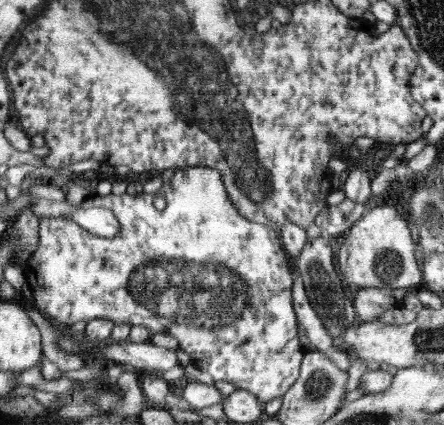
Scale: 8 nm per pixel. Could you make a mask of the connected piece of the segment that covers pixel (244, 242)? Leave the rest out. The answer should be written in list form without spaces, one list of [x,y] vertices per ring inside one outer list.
[[[183,167],[175,172],[175,176],[169,183],[163,184],[163,189],[155,195],[141,192],[137,195],[130,195],[127,192],[121,195],[107,195],[107,197],[93,197],[83,203],[83,207],[102,208],[109,207],[113,215],[119,221],[119,232],[112,238],[99,237],[92,234],[71,219],[63,217],[39,217],[39,235],[37,249],[24,264],[26,282],[32,290],[35,303],[39,311],[42,311],[47,318],[50,318],[60,325],[72,326],[77,321],[89,323],[94,319],[106,319],[115,325],[127,323],[130,326],[141,325],[147,327],[152,334],[165,332],[177,338],[180,345],[185,347],[185,353],[189,355],[190,361],[196,367],[208,371],[214,381],[229,381],[237,390],[247,390],[253,393],[261,403],[266,404],[271,399],[279,399],[290,391],[299,377],[299,365],[302,365],[303,349],[299,343],[297,333],[297,314],[293,308],[291,299],[291,287],[293,287],[293,275],[289,269],[290,259],[288,253],[283,251],[283,245],[279,241],[279,235],[275,228],[261,222],[251,223],[239,213],[227,193],[226,185],[223,184],[221,170],[212,167]]]

